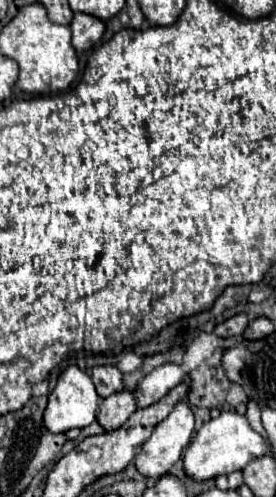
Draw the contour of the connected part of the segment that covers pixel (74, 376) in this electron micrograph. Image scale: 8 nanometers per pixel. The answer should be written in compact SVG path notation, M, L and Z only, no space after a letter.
M68 366L60 378L56 388L48 396L48 406L44 410L44 424L50 432L68 432L72 428L86 428L96 420L100 396L96 394L96 388L92 384L92 378L82 372L78 366Z

